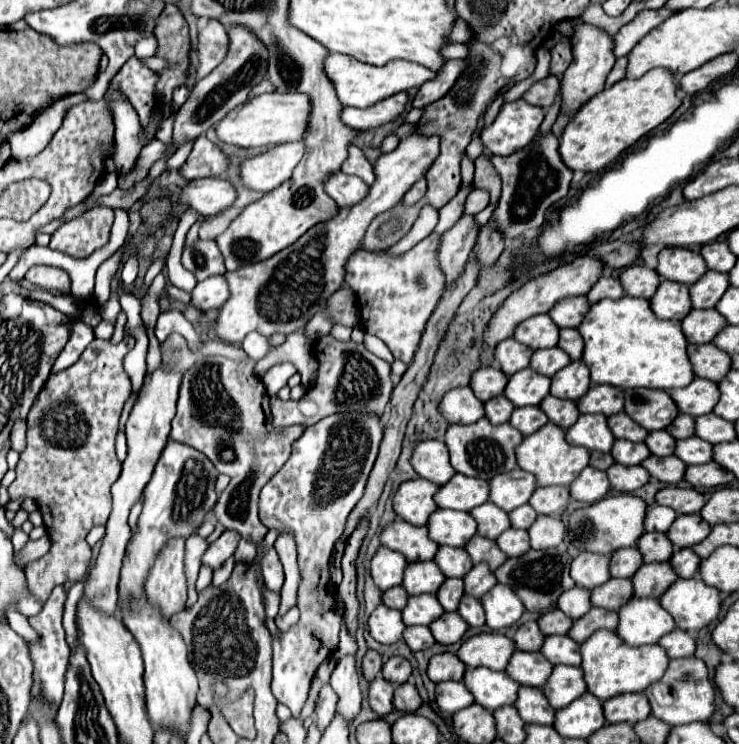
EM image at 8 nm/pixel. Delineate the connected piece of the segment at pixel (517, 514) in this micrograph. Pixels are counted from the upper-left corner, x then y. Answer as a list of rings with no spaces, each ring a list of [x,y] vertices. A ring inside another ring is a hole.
[[[523,504],[517,510],[509,512],[509,520],[511,520],[513,528],[525,528],[527,530],[527,526],[531,526],[535,522],[535,518],[537,518],[537,514],[529,504]]]

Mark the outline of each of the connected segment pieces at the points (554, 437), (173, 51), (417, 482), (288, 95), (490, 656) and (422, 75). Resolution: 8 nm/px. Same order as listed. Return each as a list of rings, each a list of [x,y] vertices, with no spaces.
[[[547,422],[535,434],[525,436],[515,450],[515,456],[517,466],[535,476],[537,486],[569,486],[579,476],[579,472],[589,464],[589,450],[567,444],[565,432],[553,422]]]
[[[167,4],[157,20],[155,34],[159,38],[157,56],[167,58],[171,62],[171,68],[163,70],[157,84],[157,96],[163,102],[171,102],[171,92],[175,86],[181,86],[187,82],[187,70],[189,70],[189,26],[177,8],[177,4]]]
[[[423,478],[407,480],[399,484],[395,496],[393,496],[393,510],[397,516],[407,520],[415,526],[425,526],[429,516],[437,510],[437,504],[433,500],[435,492],[439,488]]]
[[[271,92],[255,96],[245,102],[239,110],[227,114],[219,124],[215,124],[217,136],[235,146],[243,148],[261,148],[261,146],[277,146],[287,142],[299,142],[307,134],[307,122],[311,112],[311,100],[307,94],[299,92]]]
[[[477,634],[465,640],[457,652],[457,658],[467,668],[487,666],[491,670],[505,670],[509,658],[515,652],[515,642],[503,634]]]
[[[329,54],[329,58],[325,60],[325,72],[337,88],[339,102],[343,106],[357,106],[357,108],[367,108],[367,106],[373,106],[375,102],[381,102],[383,98],[389,98],[391,94],[419,88],[421,84],[425,84],[437,76],[435,72],[427,70],[425,66],[403,62],[403,60],[395,60],[395,62],[389,62],[379,68],[379,66],[371,66],[371,64],[359,62],[355,58],[343,56],[343,54]]]

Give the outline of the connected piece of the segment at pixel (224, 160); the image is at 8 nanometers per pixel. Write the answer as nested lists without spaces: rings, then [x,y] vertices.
[[[199,136],[195,140],[195,146],[187,158],[187,162],[181,166],[181,174],[187,180],[205,178],[205,176],[221,176],[225,174],[229,166],[229,156],[211,140],[205,136]]]

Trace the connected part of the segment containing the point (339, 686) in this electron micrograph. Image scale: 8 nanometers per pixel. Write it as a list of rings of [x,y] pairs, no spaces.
[[[347,656],[335,666],[331,674],[331,686],[339,698],[337,714],[351,722],[361,712],[361,688],[355,656]]]

